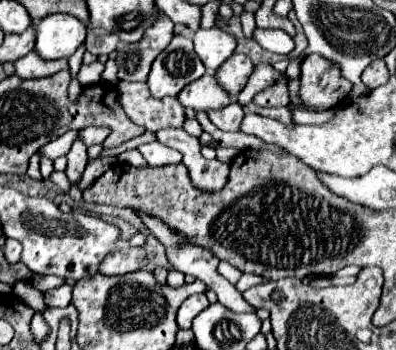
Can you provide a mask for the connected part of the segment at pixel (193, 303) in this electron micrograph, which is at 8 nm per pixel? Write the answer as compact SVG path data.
M202 293L202 295L192 295L192 297L188 297L188 299L180 305L180 309L178 309L176 321L178 321L180 329L190 329L190 327L192 327L192 319L194 319L206 305L208 305L208 299L206 299L204 293Z

